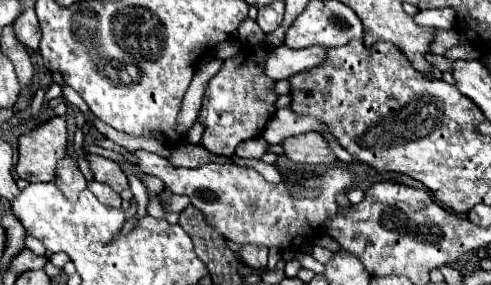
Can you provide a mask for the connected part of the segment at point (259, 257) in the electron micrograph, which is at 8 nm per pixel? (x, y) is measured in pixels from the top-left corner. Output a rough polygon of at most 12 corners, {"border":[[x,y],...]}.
{"border":[[243,245],[241,259],[253,269],[267,267],[267,249]]}

